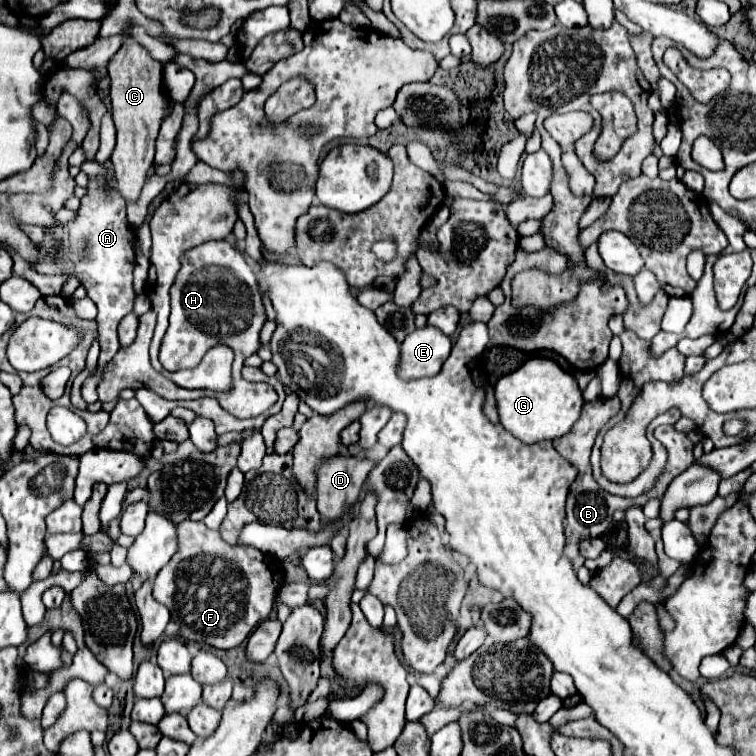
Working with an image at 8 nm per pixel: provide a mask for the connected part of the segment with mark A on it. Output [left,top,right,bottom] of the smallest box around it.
[28,180,136,404]

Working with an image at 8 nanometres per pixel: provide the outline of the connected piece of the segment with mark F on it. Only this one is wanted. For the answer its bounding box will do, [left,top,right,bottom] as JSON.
[154,520,280,650]

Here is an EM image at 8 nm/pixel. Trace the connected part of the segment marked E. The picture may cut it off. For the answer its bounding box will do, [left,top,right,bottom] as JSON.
[400,326,452,378]

